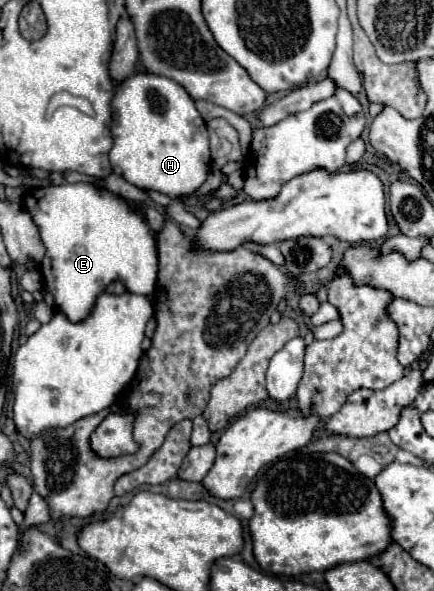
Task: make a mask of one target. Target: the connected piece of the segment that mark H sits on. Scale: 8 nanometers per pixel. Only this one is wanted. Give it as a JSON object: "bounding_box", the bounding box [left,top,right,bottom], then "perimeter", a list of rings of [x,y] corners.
{"bounding_box":[110,73,210,199],"perimeter":[[[138,73],[122,81],[112,99],[112,137],[114,147],[110,151],[110,165],[114,173],[122,175],[128,183],[140,189],[154,189],[170,199],[182,199],[196,193],[210,173],[210,143],[206,123],[186,89],[172,79],[152,73]]]}

